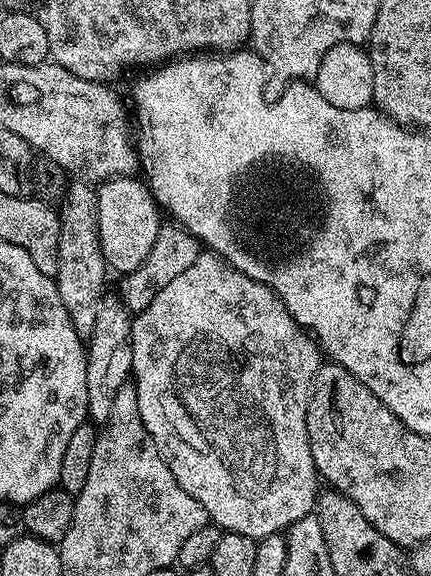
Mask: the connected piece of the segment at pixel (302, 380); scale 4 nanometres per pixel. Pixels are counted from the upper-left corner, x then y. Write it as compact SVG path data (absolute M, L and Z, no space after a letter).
M202 251L195 263L183 271L183 275L176 277L141 313L132 318L133 330L131 339L131 363L133 364L132 380L137 387L139 399L139 415L143 415L143 423L155 439L155 447L163 455L171 475L207 511L210 522L218 529L227 533L247 535L254 539L260 539L288 530L299 519L303 519L308 513L314 512L319 496L319 478L317 469L311 459L311 443L307 435L307 407L309 396L313 393L313 380L323 363L323 354L314 338L306 330L301 328L297 320L287 311L287 307L269 286L243 275L235 267L231 267L228 261L222 261L216 253Z

